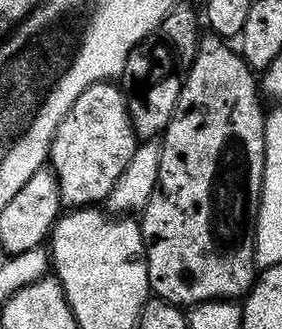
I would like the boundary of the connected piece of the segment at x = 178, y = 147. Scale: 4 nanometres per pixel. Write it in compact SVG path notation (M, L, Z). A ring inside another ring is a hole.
M209 33L203 34L198 41L198 52L190 67L185 68L180 97L176 101L176 109L172 113L170 123L160 136L160 173L158 184L146 207L140 211L142 240L146 246L146 264L148 265L148 281L151 292L165 303L173 303L175 307L189 309L199 303L215 301L238 301L250 294L256 278L255 229L257 227L258 209L262 198L263 173L266 164L266 111L260 103L260 83L255 72L244 62L227 42Z

